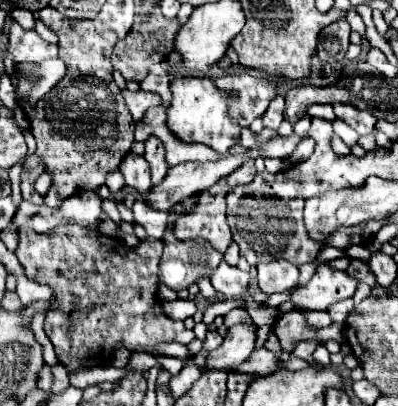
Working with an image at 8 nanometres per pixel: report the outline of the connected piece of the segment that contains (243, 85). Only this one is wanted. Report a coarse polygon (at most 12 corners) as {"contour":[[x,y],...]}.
{"contour":[[242,75],[216,79],[236,91],[230,117],[242,127],[262,115],[276,97],[276,83]]}

